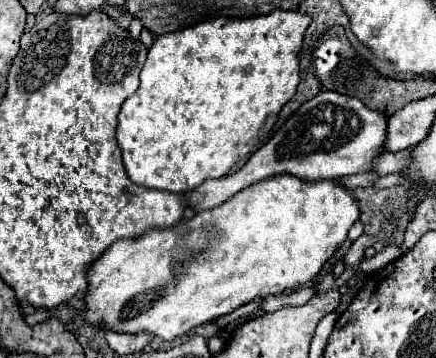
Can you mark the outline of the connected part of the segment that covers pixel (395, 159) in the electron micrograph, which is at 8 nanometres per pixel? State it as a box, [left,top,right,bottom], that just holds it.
[375,147,413,175]

